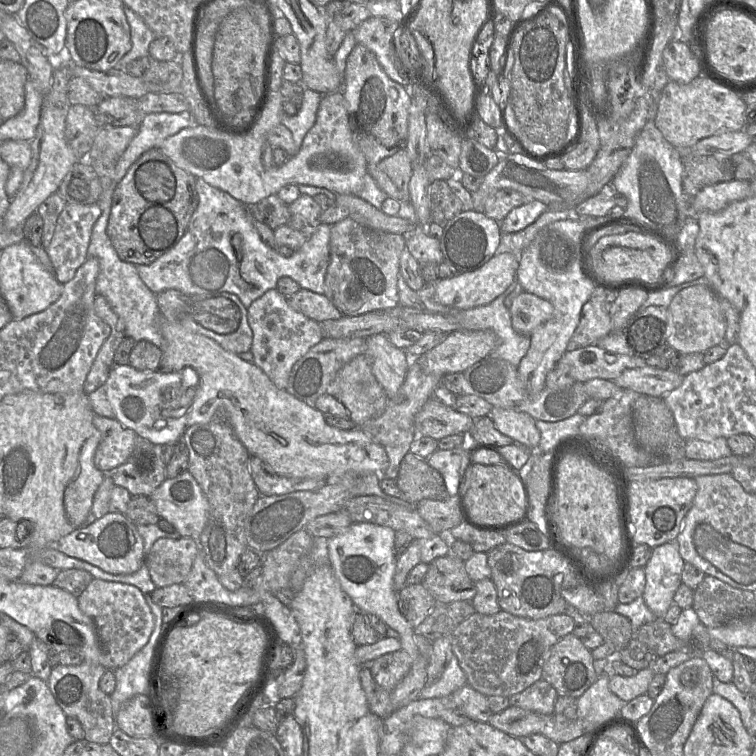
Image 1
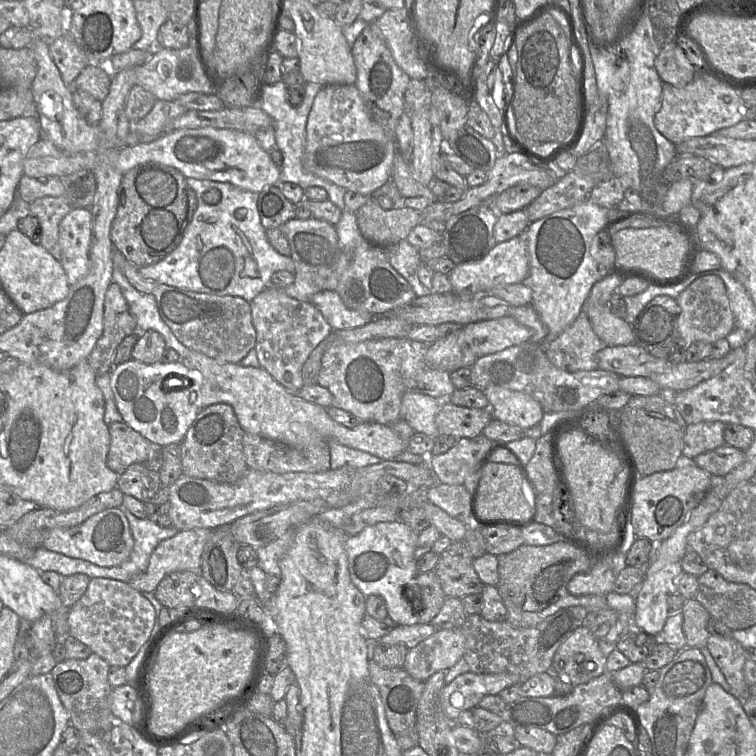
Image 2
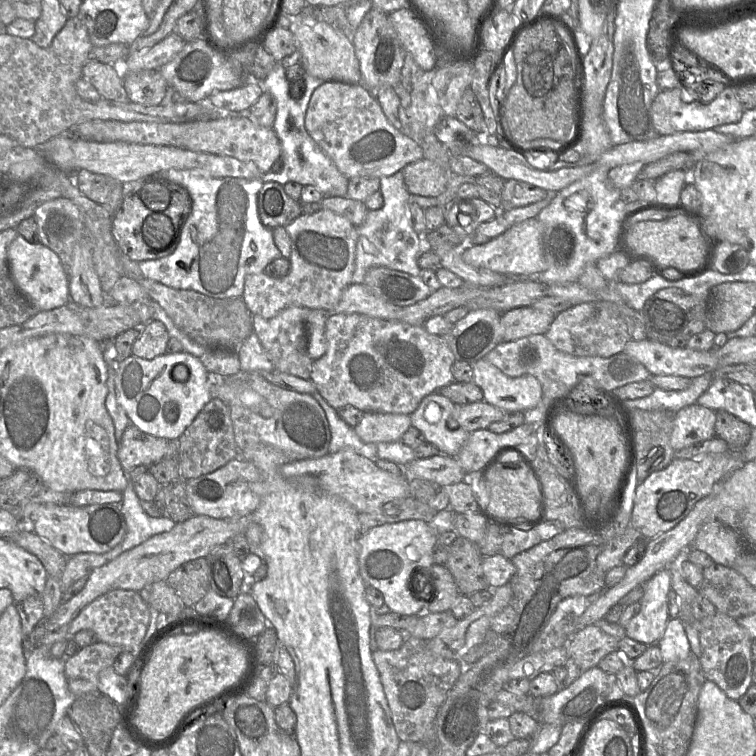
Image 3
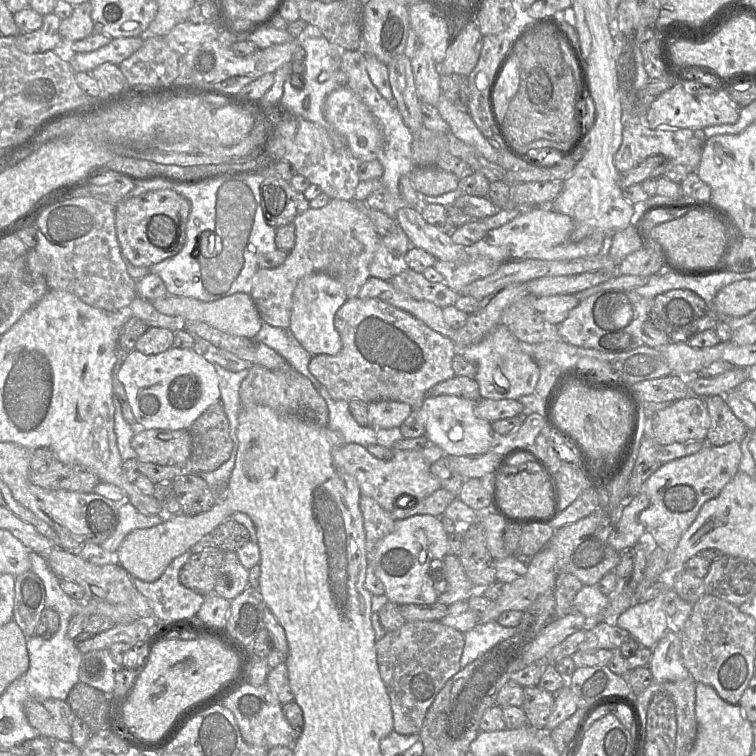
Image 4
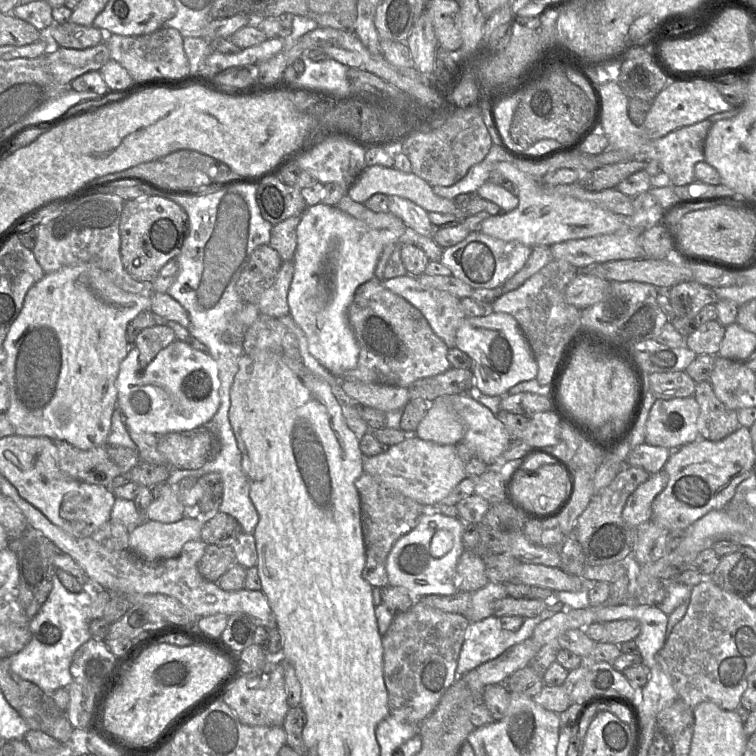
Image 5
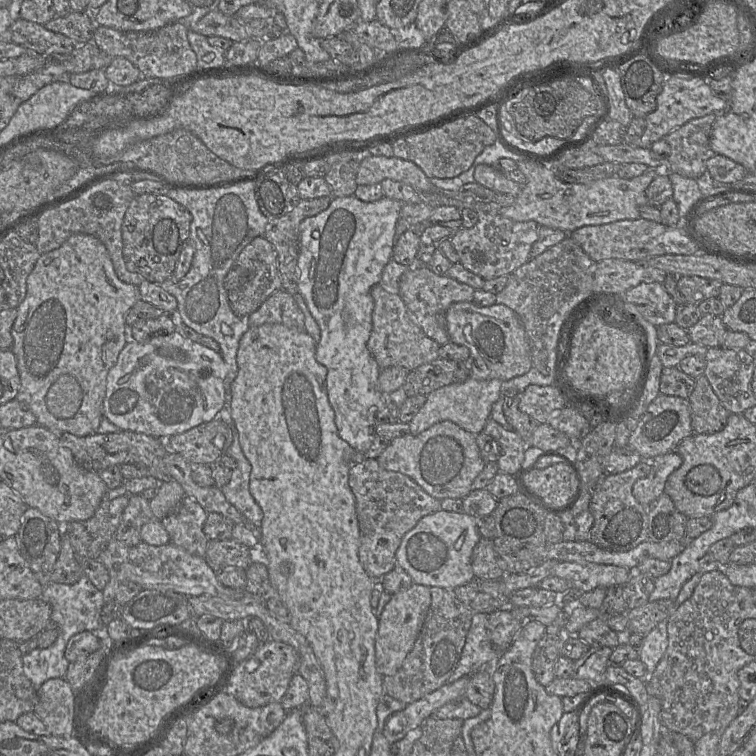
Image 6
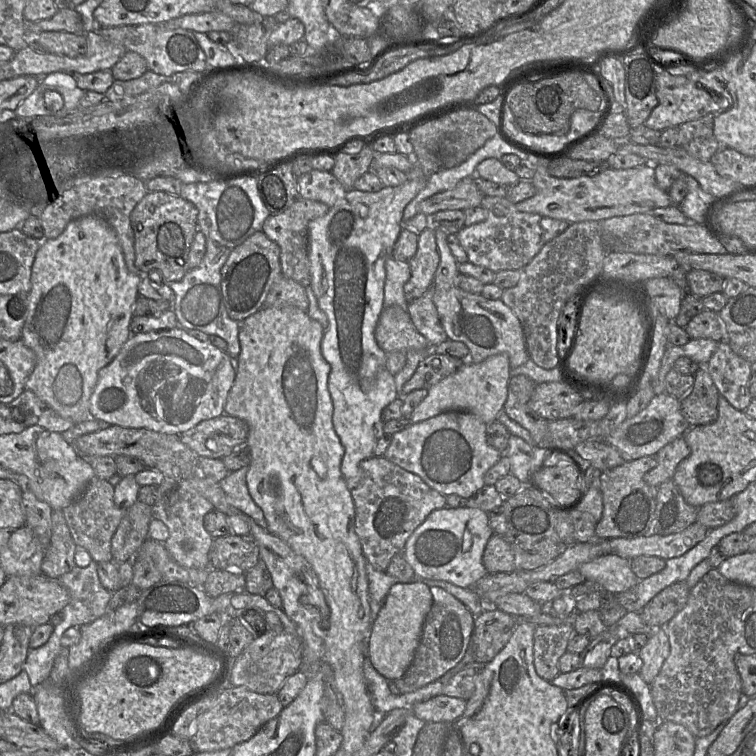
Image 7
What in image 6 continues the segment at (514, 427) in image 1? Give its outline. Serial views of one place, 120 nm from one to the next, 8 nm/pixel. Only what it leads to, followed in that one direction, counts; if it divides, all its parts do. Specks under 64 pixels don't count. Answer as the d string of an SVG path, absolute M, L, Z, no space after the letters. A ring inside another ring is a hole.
M457 302L447 309L445 319L450 341L470 351L466 362L470 377L479 381L507 381L526 374L533 367L527 333L518 315L509 307L497 303L479 307L473 302Z

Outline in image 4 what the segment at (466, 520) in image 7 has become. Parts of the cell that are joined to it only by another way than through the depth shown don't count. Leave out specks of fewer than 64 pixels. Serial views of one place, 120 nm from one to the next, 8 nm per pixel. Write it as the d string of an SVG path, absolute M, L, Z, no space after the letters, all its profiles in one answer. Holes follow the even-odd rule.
M420 514L410 518L395 520L393 531L379 544L370 555L370 564L385 586L385 595L389 601L396 605L404 604L433 604L437 602L439 594L434 588L434 575L432 568L440 568L438 562L442 561L448 553L449 535L444 530L442 521L432 515Z

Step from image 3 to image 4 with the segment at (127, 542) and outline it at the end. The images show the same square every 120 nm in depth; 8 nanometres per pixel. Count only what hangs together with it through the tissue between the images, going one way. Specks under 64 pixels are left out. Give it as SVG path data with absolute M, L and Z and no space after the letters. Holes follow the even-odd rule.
M125 499L118 503L119 520L112 536L105 540L101 546L104 550L116 554L124 538L135 529L150 528L163 523L167 518L174 515L153 515L147 516L140 513L134 506Z

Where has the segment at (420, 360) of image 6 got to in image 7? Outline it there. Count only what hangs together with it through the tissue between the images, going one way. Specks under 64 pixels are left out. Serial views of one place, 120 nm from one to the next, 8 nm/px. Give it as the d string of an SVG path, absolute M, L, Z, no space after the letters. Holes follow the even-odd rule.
M397 305L384 307L382 310L375 329L375 339L387 354L430 347L428 340L414 326L407 311Z

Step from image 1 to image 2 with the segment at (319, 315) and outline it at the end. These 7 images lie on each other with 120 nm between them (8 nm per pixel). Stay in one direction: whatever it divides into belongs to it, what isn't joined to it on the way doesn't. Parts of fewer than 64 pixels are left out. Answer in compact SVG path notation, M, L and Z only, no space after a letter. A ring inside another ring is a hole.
M324 290L316 293L309 302L321 312L333 330L362 327L376 317L368 312L347 308L336 291Z

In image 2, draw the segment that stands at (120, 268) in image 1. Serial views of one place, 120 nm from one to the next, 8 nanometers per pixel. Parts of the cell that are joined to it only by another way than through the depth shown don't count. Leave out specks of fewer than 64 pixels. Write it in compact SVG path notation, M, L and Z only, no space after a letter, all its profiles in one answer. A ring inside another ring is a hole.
M113 268L111 283L119 285L139 331L158 332L164 338L167 349L175 350L181 359L188 357L191 350L174 336L171 329L162 320L153 295L142 293L134 288L119 268Z

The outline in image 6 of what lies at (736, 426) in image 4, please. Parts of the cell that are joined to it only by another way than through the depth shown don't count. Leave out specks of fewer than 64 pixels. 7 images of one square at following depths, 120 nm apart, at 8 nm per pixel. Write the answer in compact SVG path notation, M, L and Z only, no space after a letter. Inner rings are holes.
M704 374L695 379L688 401L693 433L712 434L725 427L730 412L722 405Z

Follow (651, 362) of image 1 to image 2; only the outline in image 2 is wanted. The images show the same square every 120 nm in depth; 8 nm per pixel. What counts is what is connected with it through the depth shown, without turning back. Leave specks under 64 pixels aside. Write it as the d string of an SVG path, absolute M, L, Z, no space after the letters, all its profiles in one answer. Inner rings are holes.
M668 295L653 298L632 323L635 342L651 355L669 359L667 342L680 338L677 330L681 308L676 299Z

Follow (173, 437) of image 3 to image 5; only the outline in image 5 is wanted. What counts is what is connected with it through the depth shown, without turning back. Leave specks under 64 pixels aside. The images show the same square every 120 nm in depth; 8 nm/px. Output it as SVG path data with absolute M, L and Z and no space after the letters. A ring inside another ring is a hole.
M178 339L161 350L143 370L139 362L139 350L132 346L120 364L116 387L117 407L122 413L125 425L137 433L161 436L207 426L213 420L220 405L220 378L217 362L209 353L194 349L190 344Z

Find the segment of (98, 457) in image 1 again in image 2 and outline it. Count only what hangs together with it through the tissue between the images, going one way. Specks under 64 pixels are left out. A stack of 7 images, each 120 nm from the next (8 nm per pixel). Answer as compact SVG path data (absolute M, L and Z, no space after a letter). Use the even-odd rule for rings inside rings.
M123 421L110 424L108 429L111 440L106 458L106 464L118 475L122 474L130 465L134 463L145 463L156 449L162 448L157 447L157 445L143 437L140 433L132 429Z

